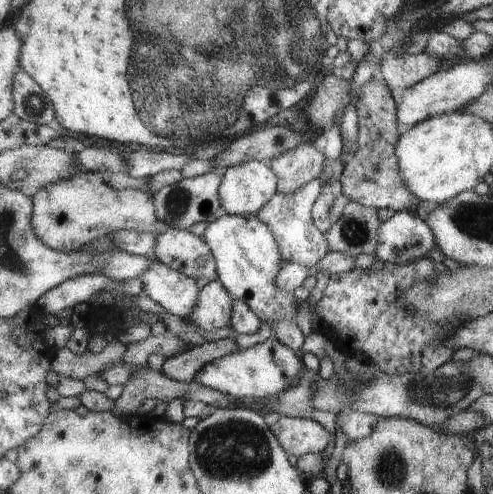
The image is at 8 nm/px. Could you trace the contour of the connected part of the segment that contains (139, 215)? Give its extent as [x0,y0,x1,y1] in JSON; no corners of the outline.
[34,172,164,253]

